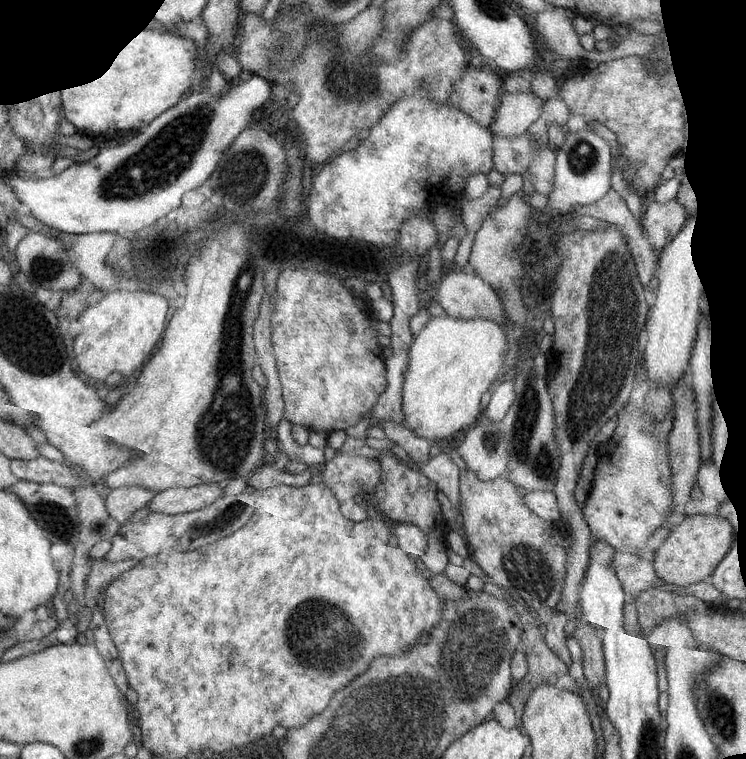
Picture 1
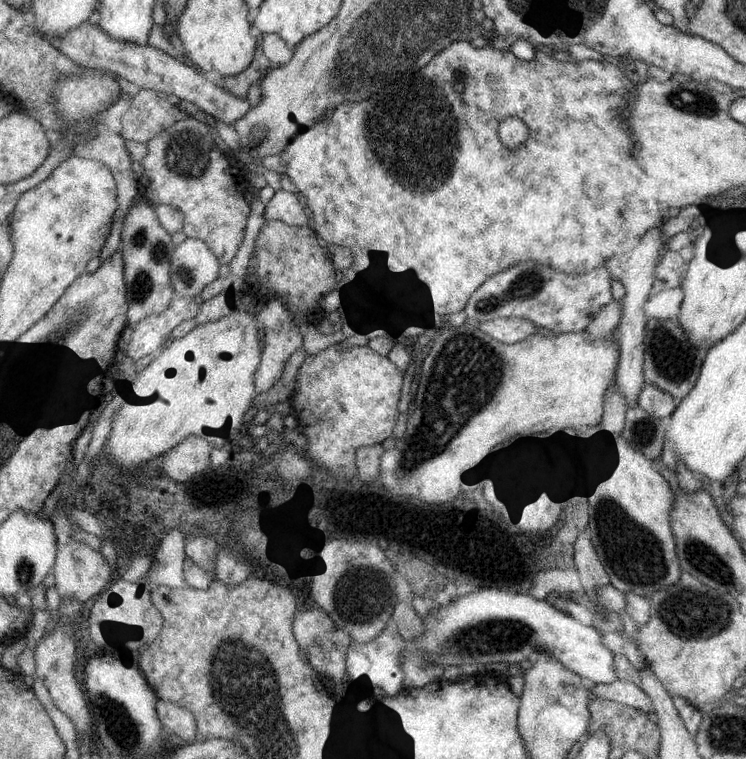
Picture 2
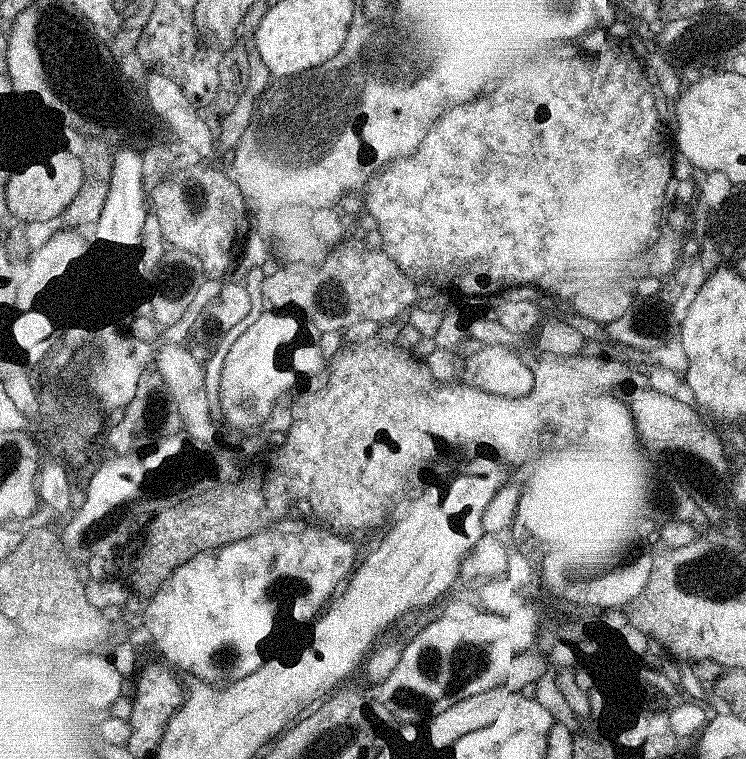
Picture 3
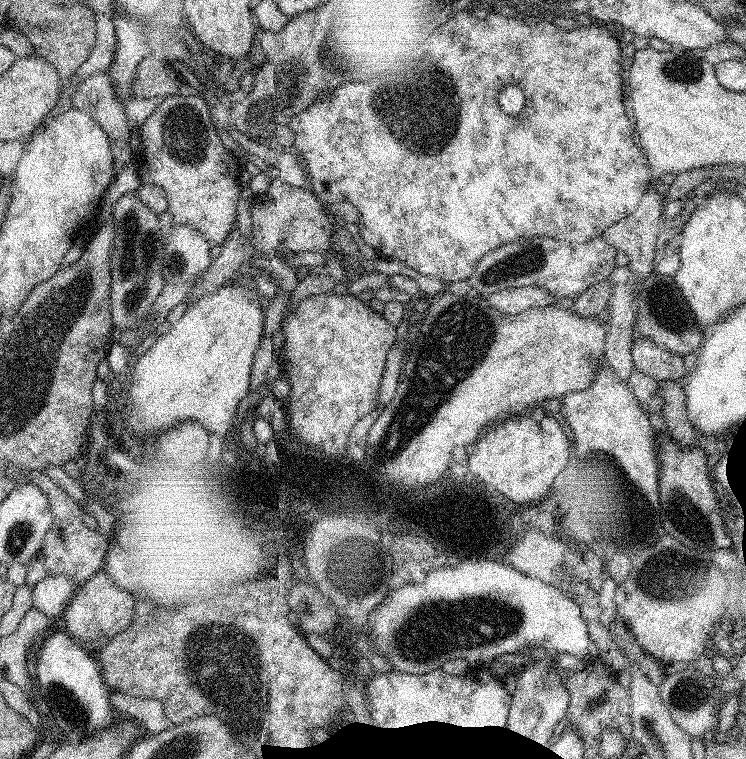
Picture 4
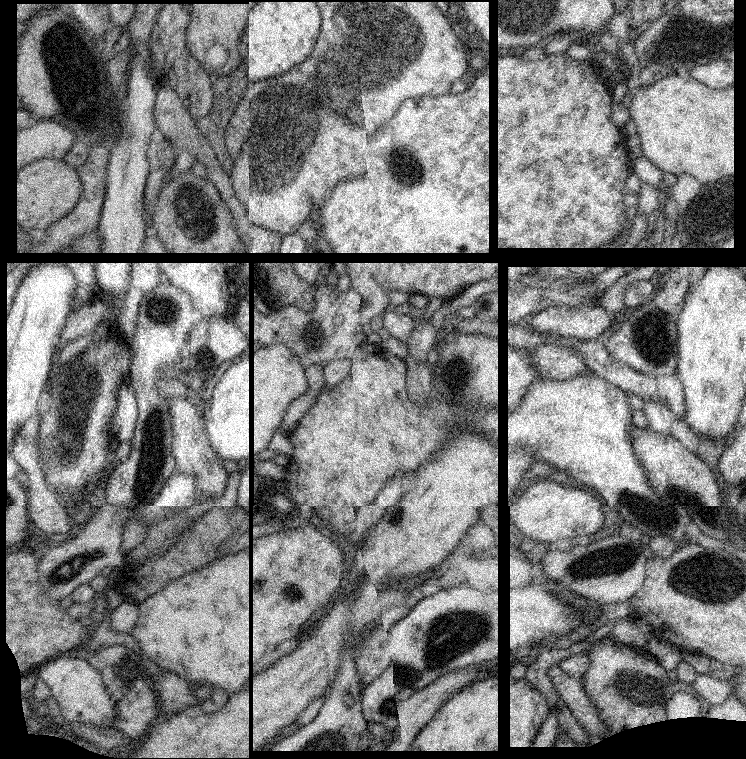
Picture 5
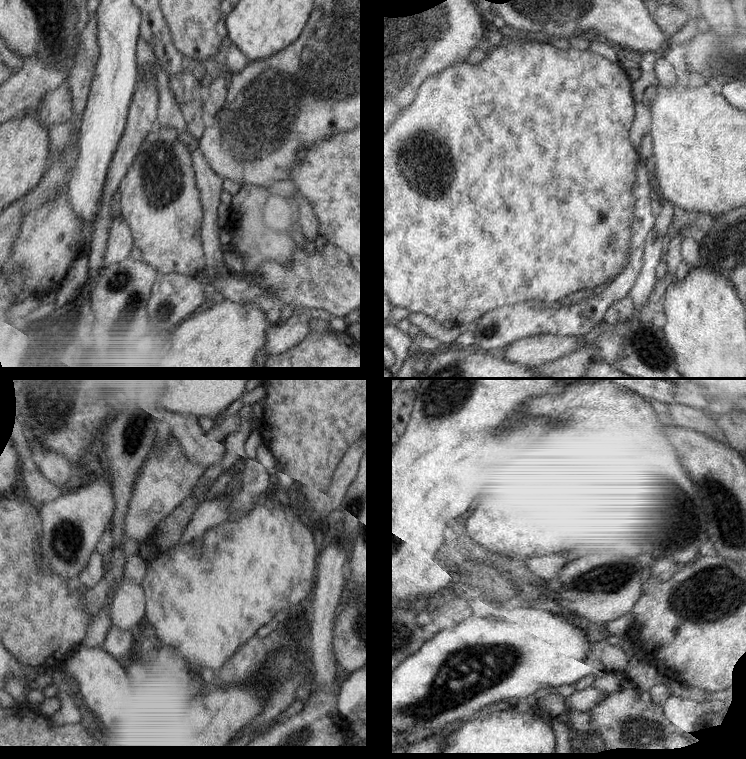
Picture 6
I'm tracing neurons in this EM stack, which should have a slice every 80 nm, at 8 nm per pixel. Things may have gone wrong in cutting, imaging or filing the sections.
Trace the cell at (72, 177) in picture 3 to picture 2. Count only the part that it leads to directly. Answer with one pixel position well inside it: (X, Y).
(11, 149)

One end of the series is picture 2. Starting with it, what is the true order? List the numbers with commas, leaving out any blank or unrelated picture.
2, 4, 1, 6, 5, 3

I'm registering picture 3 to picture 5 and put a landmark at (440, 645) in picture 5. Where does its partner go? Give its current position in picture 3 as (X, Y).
(457, 674)

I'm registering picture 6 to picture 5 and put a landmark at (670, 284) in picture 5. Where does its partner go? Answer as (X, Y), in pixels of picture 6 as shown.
(651, 304)

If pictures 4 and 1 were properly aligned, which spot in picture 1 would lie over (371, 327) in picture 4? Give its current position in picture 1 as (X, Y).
(305, 404)

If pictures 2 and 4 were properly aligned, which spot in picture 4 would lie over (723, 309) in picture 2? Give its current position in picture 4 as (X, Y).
(727, 272)

